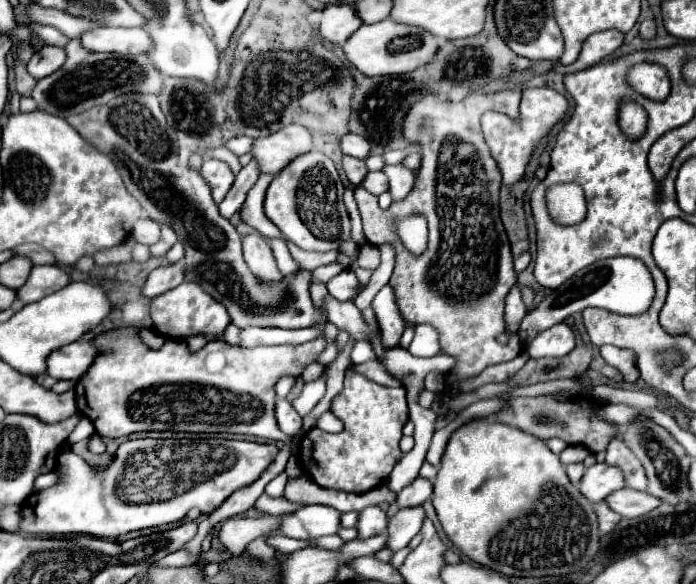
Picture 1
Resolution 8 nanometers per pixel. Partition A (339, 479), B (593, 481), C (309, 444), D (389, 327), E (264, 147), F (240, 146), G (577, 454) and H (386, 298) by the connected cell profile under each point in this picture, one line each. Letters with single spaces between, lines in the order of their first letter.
A C
B
D H
E
F
G

